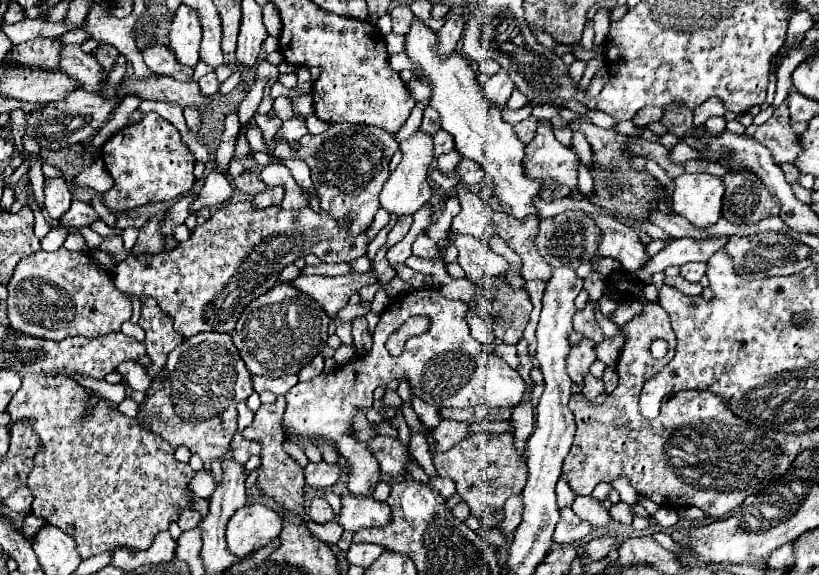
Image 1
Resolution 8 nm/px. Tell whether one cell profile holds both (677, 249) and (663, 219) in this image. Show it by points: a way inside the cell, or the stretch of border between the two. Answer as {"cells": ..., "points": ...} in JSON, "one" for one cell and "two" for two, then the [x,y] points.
{"cells":"two","points":[[674,239],[689,237],[689,239],[701,240],[709,239],[710,236]]}

